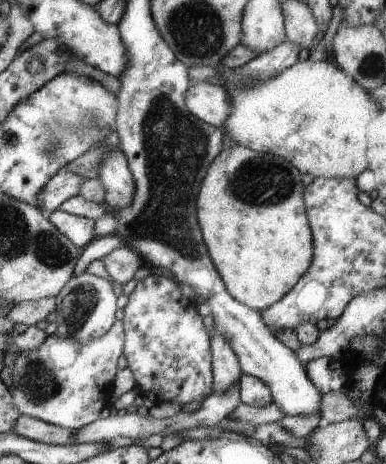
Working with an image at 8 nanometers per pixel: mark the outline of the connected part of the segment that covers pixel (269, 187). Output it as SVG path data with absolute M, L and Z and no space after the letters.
M233 146L221 150L200 187L198 215L209 255L224 278L229 295L257 311L284 298L304 277L315 255L312 223L303 205L303 181L295 165L279 155Z

